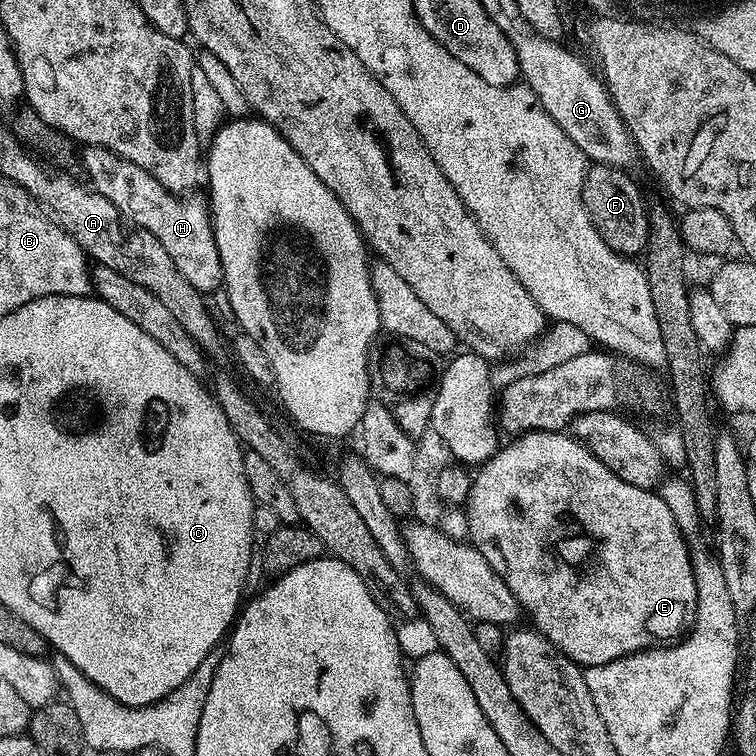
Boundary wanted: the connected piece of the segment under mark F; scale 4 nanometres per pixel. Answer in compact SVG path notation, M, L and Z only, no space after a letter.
M593 163L584 179L584 201L602 238L620 256L636 258L648 247L648 212L640 188L623 168Z

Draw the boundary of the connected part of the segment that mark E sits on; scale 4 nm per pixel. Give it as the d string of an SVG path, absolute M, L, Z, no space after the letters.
M567 431L525 432L513 440L516 441L505 448L503 445L479 467L477 472L480 473L472 476L472 489L466 505L470 522L468 540L478 550L478 554L490 562L493 570L502 573L521 609L532 619L531 627L544 636L561 655L584 668L602 666L606 662L629 656L632 652L657 647L658 642L672 642L683 637L696 622L696 575L692 569L690 545L680 533L678 522L674 522L674 514L670 514L670 506L666 506L659 491L622 482L618 474L598 462L593 452L577 442Z

